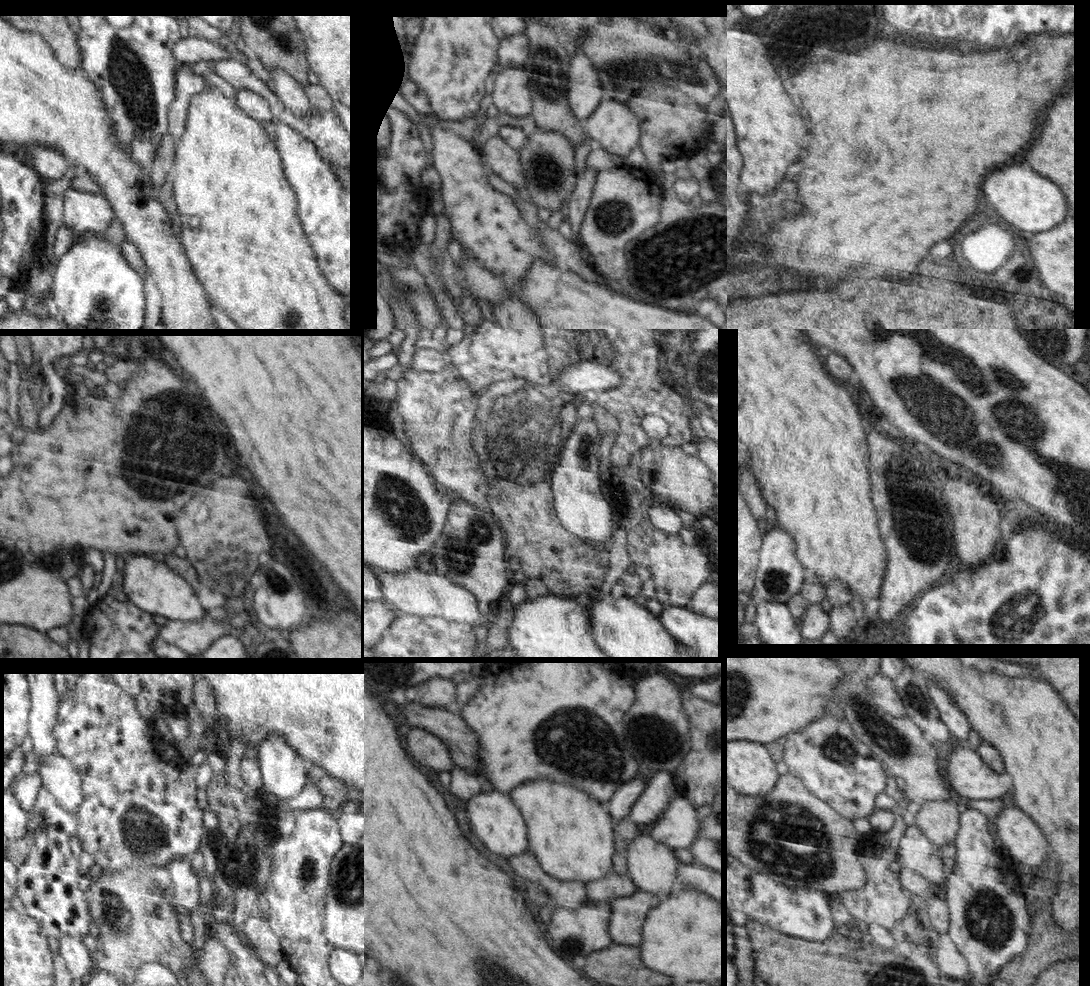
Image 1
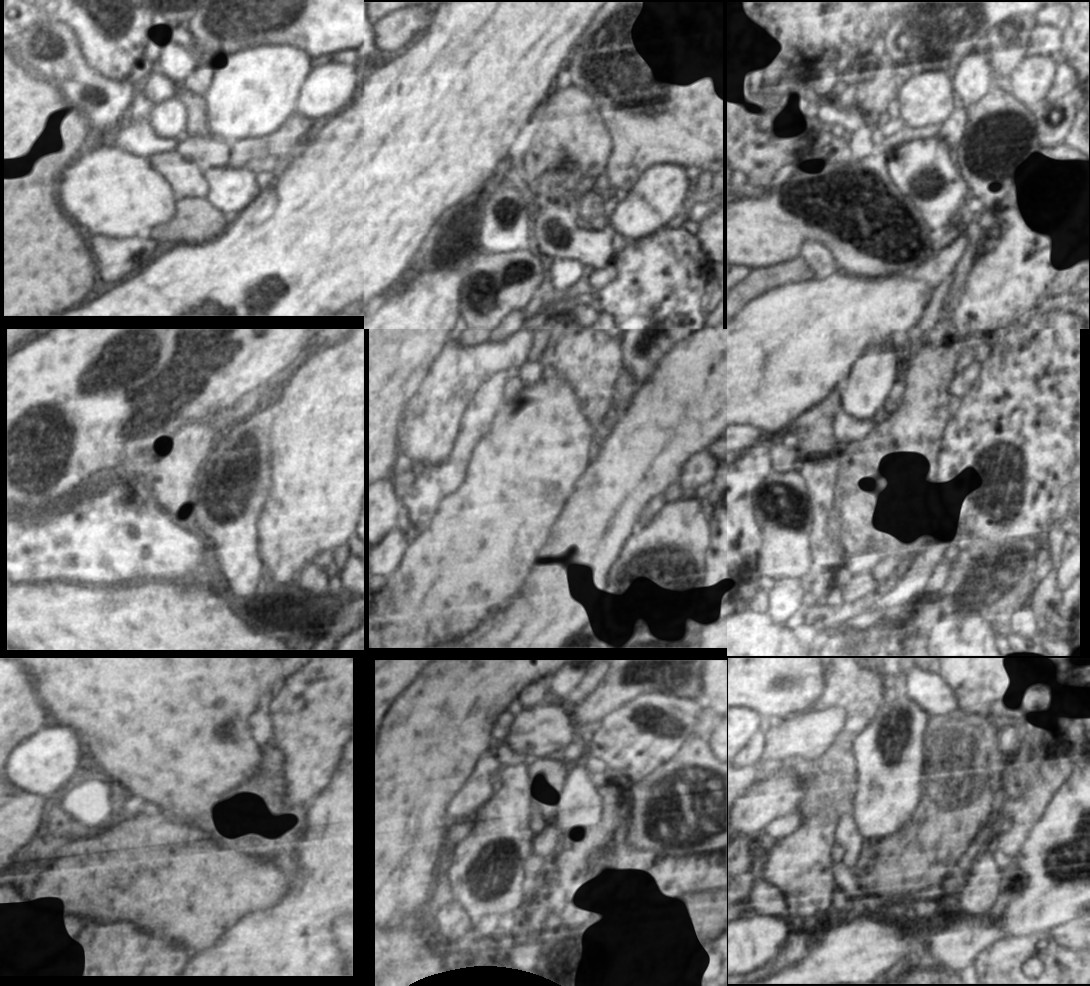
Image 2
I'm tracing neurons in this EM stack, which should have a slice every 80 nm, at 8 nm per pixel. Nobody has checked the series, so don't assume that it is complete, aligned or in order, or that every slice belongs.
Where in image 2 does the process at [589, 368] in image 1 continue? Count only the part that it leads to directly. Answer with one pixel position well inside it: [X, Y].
[929, 691]

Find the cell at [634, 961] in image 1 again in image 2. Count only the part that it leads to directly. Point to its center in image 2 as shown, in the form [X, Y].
[196, 220]

